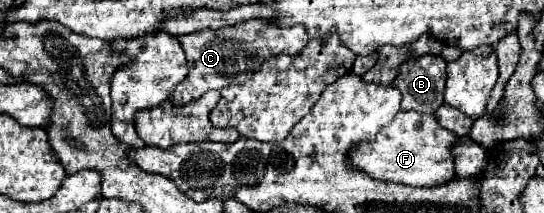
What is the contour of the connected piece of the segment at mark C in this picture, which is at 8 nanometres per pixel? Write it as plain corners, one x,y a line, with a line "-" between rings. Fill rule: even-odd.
245,21
243,25
231,25
227,29
217,31
199,31
189,35
179,35
179,43
187,55
189,73
187,77
171,91
169,101
173,105
185,105
197,101
209,89
221,91
227,85
239,85
247,81
265,61
277,57
279,53
295,55
307,45
308,35
303,25
293,27
277,27
267,25
265,21

